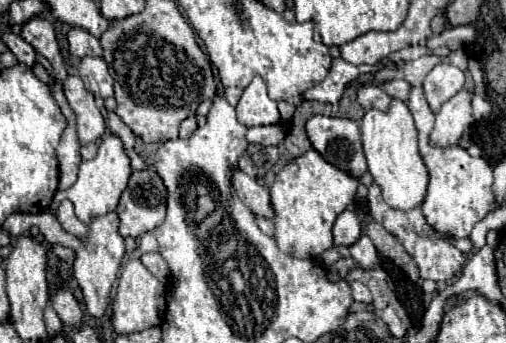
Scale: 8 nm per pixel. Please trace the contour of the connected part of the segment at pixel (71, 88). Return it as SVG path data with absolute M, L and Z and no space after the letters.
M69 75L63 81L63 89L65 89L65 97L67 97L71 109L77 115L79 143L89 145L89 143L101 141L101 135L105 133L105 119L103 119L101 111L97 109L91 91L85 89L81 77Z

